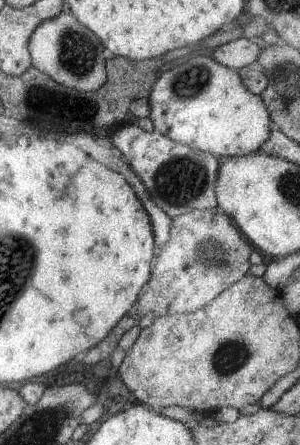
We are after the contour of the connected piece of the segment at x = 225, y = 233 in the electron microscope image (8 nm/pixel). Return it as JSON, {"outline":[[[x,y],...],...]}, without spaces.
{"outline":[[[217,208],[193,209],[172,218],[169,240],[153,255],[149,278],[135,299],[138,315],[153,312],[161,317],[197,310],[246,273],[252,250],[232,219]]]}

